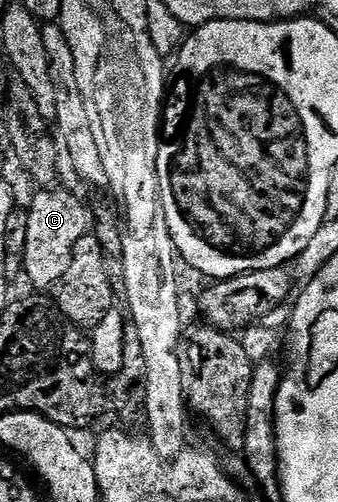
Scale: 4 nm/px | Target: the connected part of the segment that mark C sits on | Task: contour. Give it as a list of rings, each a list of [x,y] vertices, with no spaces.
[[[42,188],[37,192],[26,218],[26,274],[32,285],[46,292],[57,286],[64,272],[68,272],[76,244],[91,229],[92,217],[87,203],[63,188]]]

